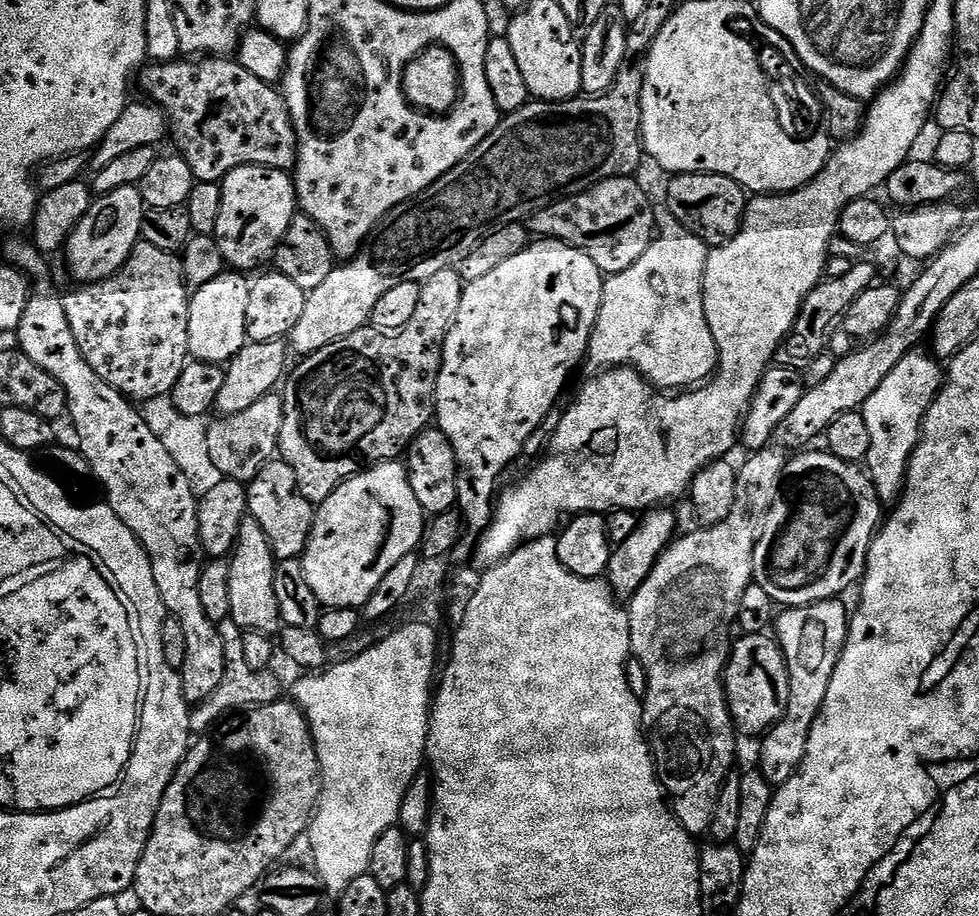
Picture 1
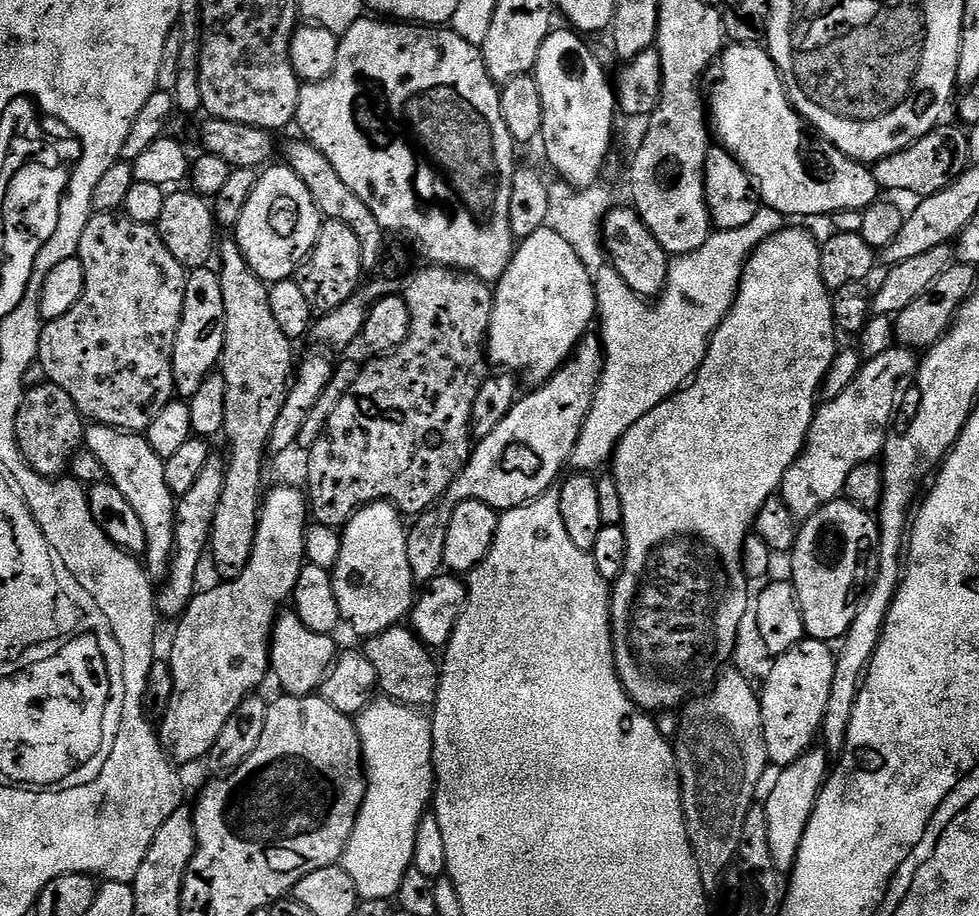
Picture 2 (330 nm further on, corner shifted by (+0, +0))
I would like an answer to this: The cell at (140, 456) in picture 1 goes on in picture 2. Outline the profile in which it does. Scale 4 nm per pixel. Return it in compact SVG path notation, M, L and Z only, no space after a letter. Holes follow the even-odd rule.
M89 423L85 427L83 447L90 449L94 458L102 462L105 477L124 495L126 502L130 502L138 518L142 518L142 530L146 530L146 551L142 560L149 577L156 582L163 581L168 575L168 563L172 560L177 503L170 486L166 486L164 459L143 435L123 432L105 424Z

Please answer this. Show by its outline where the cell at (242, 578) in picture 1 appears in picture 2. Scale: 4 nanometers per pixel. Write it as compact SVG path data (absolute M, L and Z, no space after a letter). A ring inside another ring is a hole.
M284 610L277 615L276 624L272 627L270 641L270 672L280 683L280 692L290 696L310 696L320 687L332 661L338 655L335 639L326 634L318 634L302 626L302 618L294 610Z

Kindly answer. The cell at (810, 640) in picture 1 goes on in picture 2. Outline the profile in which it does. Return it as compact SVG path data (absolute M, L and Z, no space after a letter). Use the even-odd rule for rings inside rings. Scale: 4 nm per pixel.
M813 746L798 757L793 764L785 764L779 769L780 777L768 792L768 801L762 804L766 822L770 826L770 858L781 874L791 873L798 856L798 846L806 834L806 826L812 817L816 799L830 771L829 753L823 747Z

